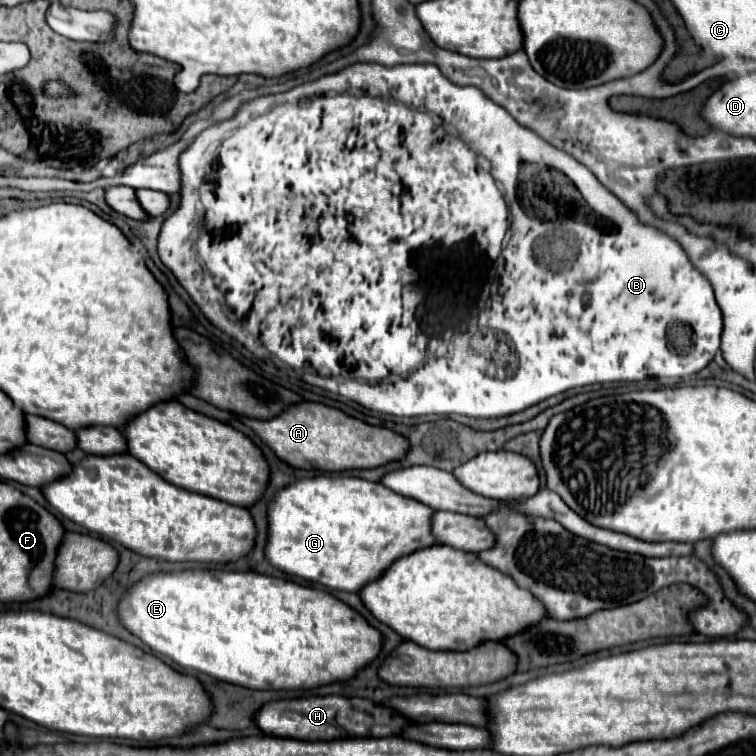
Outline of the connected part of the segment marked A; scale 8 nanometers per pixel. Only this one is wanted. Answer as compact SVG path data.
M315 402L293 404L285 412L269 420L255 420L245 416L241 416L239 420L249 426L277 454L277 458L305 470L313 468L325 472L341 472L349 468L375 468L403 458L407 450L407 442L403 436L387 428L369 426L357 418L343 414L337 408Z

